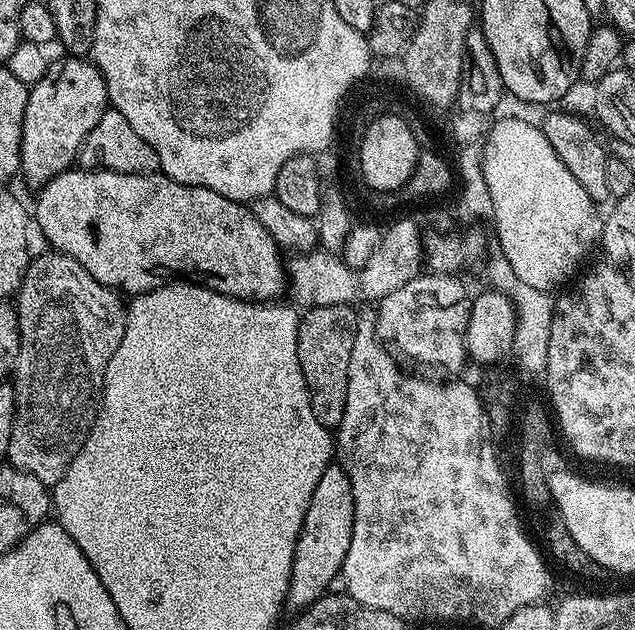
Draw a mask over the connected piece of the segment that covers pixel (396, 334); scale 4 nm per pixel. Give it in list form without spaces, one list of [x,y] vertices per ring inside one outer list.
[[[423,271],[409,279],[405,287],[397,287],[393,295],[385,295],[378,302],[375,331],[384,345],[397,353],[399,349],[400,358],[408,357],[419,365],[444,369],[447,375],[455,375],[469,361],[466,329],[472,300],[472,294],[467,294],[459,275],[447,271]]]

